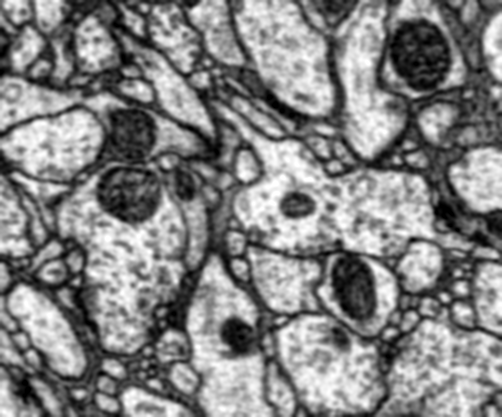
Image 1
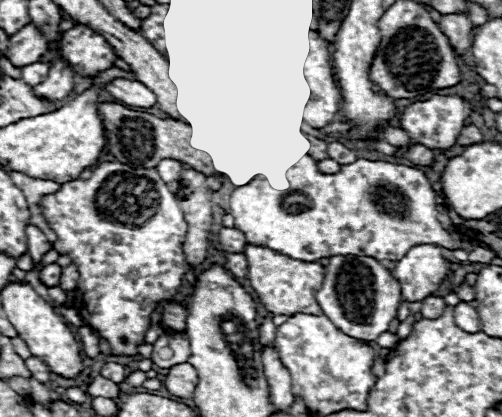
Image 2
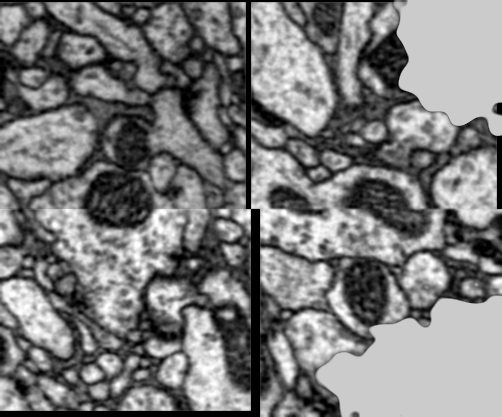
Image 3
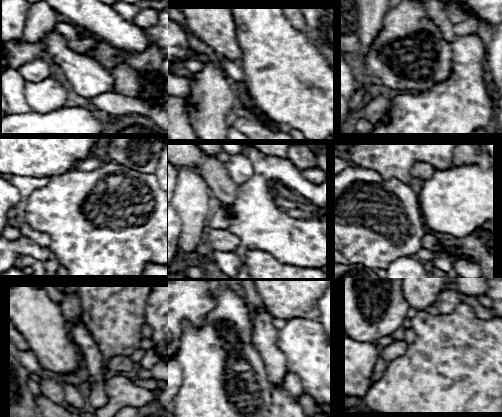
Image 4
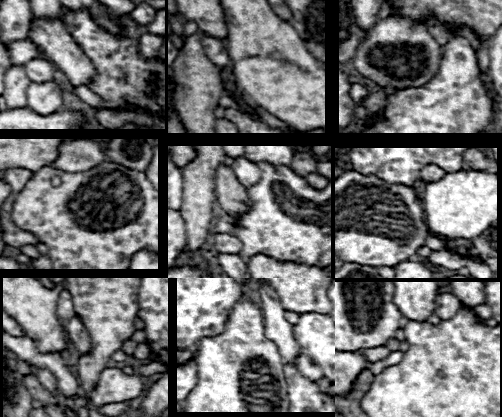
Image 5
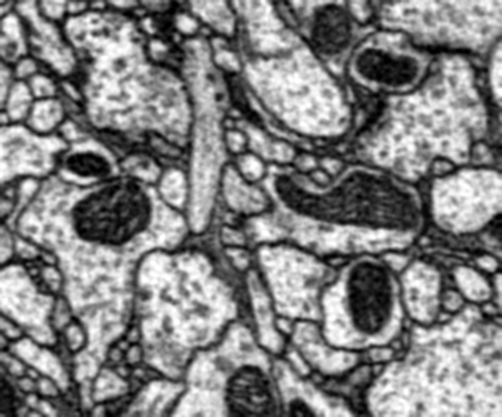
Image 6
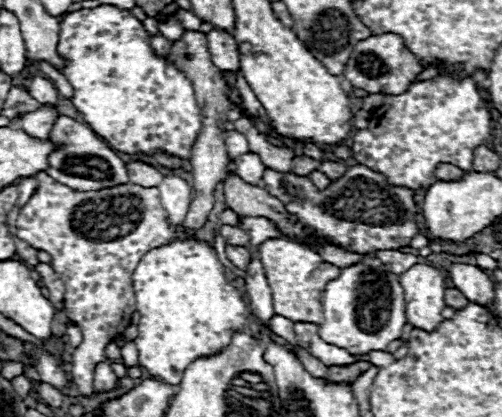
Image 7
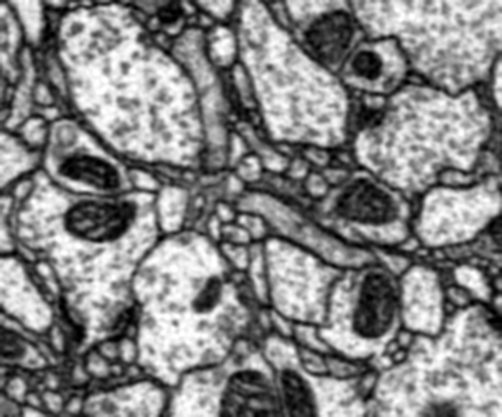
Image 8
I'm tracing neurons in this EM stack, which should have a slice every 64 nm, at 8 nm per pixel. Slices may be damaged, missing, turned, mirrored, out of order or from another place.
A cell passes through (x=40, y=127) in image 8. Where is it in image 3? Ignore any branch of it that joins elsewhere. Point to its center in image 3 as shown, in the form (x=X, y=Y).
(x=53, y=93)

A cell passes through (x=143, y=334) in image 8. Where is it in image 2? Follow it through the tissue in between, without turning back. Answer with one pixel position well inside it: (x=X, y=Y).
(x=174, y=317)

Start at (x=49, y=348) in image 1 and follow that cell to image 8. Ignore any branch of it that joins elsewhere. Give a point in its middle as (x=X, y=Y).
(x=4, y=280)

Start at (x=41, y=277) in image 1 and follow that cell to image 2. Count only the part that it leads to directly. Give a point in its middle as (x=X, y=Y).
(x=52, y=275)

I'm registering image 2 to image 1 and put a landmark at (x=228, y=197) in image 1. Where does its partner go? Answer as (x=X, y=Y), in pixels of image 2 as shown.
(x=225, y=199)

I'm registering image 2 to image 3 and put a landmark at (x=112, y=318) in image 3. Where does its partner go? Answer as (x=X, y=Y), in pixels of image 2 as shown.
(x=113, y=326)

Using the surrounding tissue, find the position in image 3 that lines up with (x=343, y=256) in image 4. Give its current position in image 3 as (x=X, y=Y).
(x=355, y=250)

